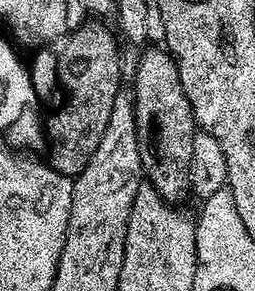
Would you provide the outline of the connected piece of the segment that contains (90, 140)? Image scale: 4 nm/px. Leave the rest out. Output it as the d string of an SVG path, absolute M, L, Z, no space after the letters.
M86 23L72 30L64 38L61 54L57 57L57 77L69 86L65 89L65 102L54 115L53 123L48 124L47 133L53 139L53 169L70 179L81 174L83 167L91 163L91 155L95 155L103 140L103 131L111 120L111 107L115 107L115 99L123 89L117 41L101 25L104 24Z

